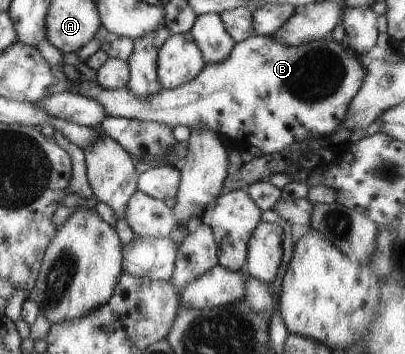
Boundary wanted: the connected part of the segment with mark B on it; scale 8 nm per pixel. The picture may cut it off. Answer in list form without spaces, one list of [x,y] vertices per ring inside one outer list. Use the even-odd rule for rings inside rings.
[[[253,35],[245,40],[235,43],[228,52],[228,56],[219,62],[205,64],[201,72],[194,76],[190,82],[180,84],[172,89],[160,89],[154,96],[132,96],[128,88],[104,90],[95,80],[86,80],[83,76],[72,83],[69,92],[86,96],[96,100],[104,106],[104,112],[112,117],[125,117],[138,121],[150,121],[164,124],[170,128],[184,125],[188,128],[202,126],[210,132],[224,137],[242,140],[246,136],[256,136],[260,142],[262,155],[282,152],[290,144],[323,138],[334,132],[342,124],[350,100],[360,89],[366,74],[366,67],[362,58],[356,52],[342,48],[338,42],[331,39],[312,40],[299,46],[288,46],[280,40],[274,40],[271,35]]]

